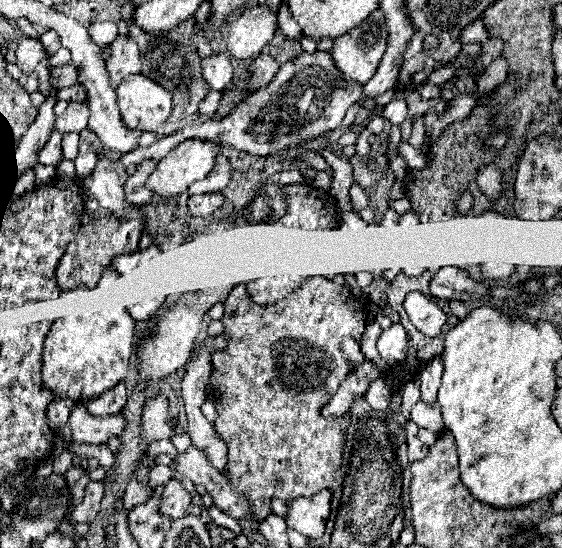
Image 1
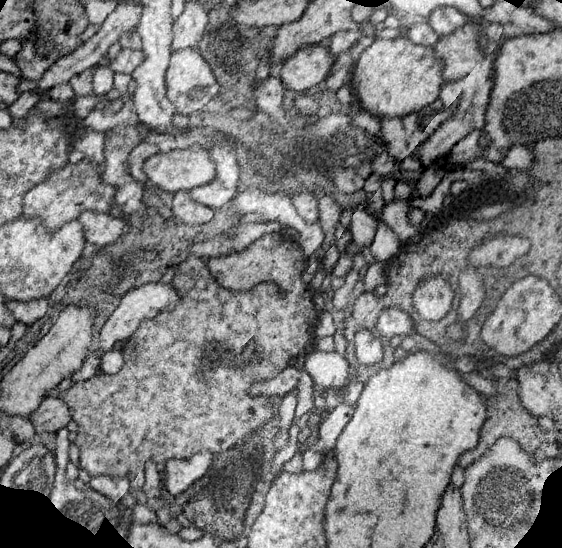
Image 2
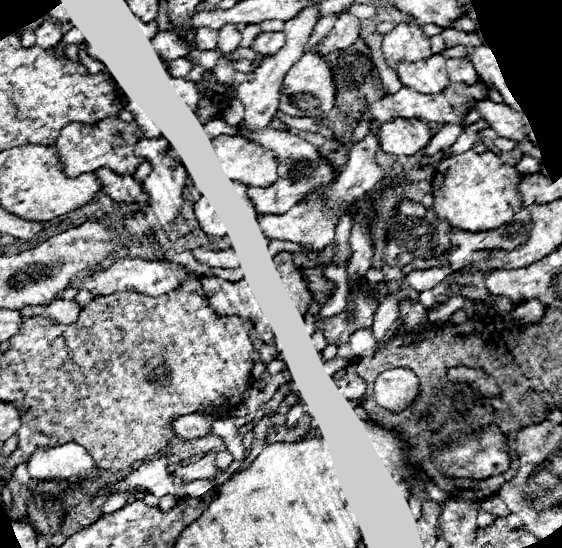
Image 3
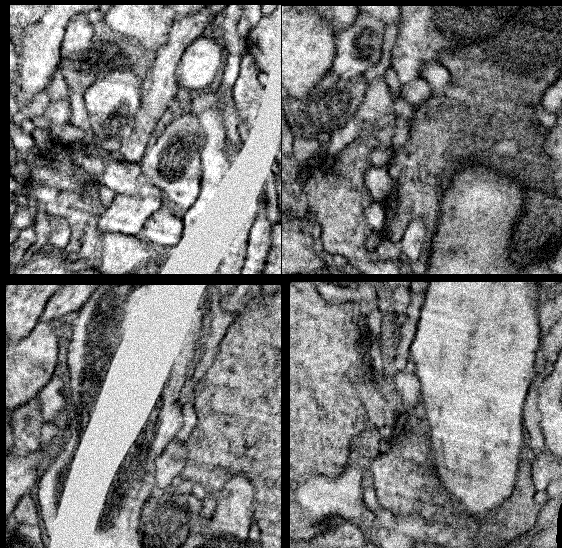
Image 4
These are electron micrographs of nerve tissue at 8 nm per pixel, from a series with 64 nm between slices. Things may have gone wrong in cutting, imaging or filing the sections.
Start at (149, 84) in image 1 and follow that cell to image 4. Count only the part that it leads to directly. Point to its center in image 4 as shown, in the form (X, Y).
(112, 103)

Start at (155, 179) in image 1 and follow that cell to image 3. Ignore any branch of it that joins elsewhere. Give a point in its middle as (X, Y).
(238, 161)

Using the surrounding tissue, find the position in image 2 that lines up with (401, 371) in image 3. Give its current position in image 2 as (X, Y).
(428, 273)

